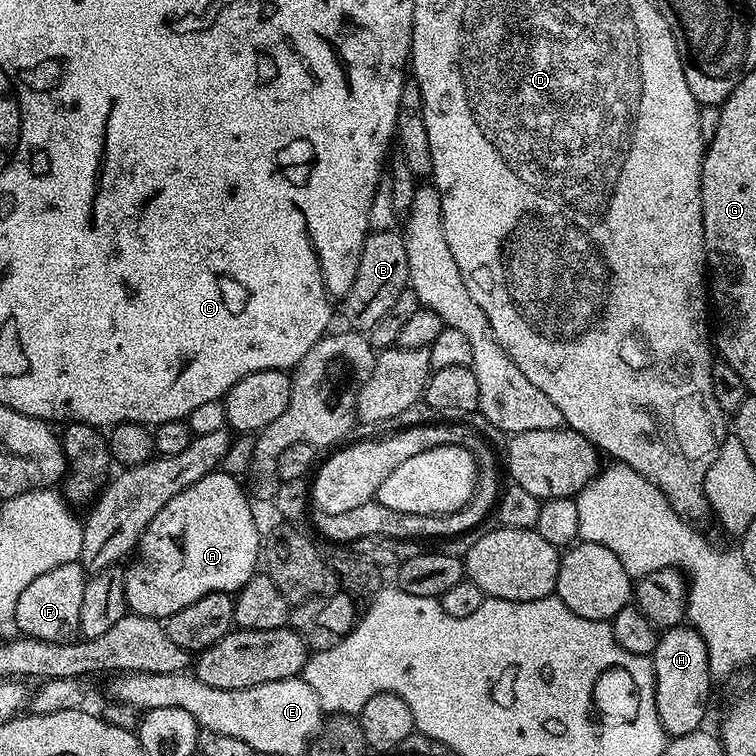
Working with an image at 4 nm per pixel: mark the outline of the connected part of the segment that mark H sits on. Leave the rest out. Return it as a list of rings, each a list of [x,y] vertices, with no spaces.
[[[691,626],[669,628],[659,633],[650,657],[656,679],[656,709],[669,737],[701,731],[714,677],[708,668],[708,651],[702,634]]]

